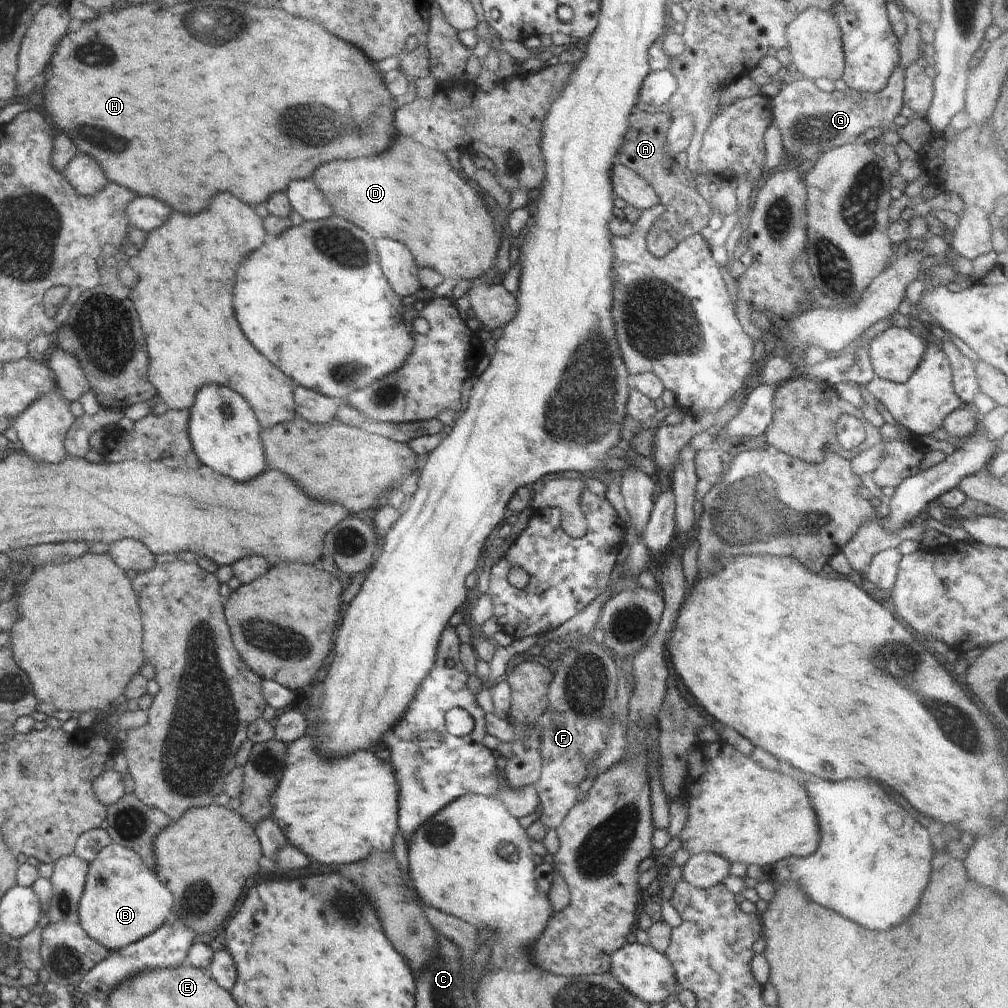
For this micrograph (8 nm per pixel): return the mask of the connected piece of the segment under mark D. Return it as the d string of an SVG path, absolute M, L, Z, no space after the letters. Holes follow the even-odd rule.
M397 134L398 142L394 140L392 146L382 152L374 154L370 158L358 158L358 160L346 160L346 162L328 162L314 170L311 175L312 182L326 194L328 202L336 210L338 216L346 218L348 222L354 222L362 230L366 230L372 238L394 238L398 242L404 242L412 256L416 258L418 266L430 266L444 278L452 280L476 280L482 274L486 274L496 260L500 240L494 228L494 218L490 216L482 196L478 190L474 190L468 180L464 180L448 162L445 154L437 150L426 148L412 138ZM460 234L472 236L470 242L466 240L466 248L460 246Z

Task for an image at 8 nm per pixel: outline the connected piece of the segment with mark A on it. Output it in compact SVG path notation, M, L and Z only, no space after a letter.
M636 110L628 116L628 132L624 137L624 142L616 154L616 161L624 164L624 166L630 168L630 170L637 171L648 184L654 188L656 194L660 200L660 204L663 206L664 216L668 220L672 220L674 224L678 224L681 230L681 236L674 236L674 240L678 238L688 238L691 234L700 232L703 228L708 226L708 219L711 217L709 212L709 204L702 198L702 195L696 191L697 179L690 174L689 169L679 167L675 158L672 158L672 154L668 152L668 146L666 146L666 132L670 128L672 122L672 116L668 118L668 114L658 114L645 112L643 110Z

